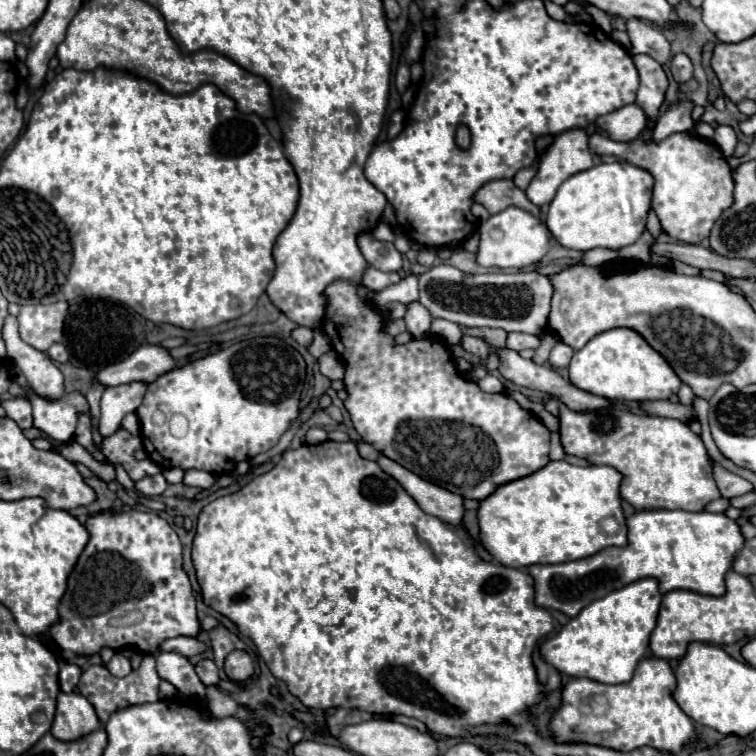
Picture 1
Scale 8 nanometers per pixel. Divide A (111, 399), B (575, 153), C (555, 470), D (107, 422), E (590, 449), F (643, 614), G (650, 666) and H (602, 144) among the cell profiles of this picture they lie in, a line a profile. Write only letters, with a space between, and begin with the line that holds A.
A D
B
C
E
F
G
H

